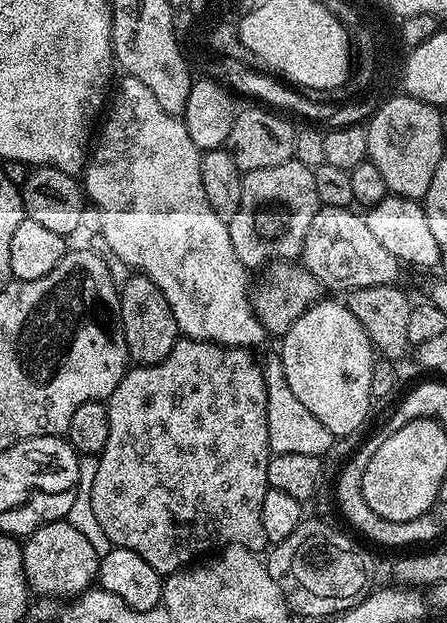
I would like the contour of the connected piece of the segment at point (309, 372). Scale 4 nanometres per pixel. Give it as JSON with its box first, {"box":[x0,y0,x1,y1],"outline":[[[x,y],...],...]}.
{"box":[280,299,376,438],"outline":[[[319,299],[318,303],[313,304],[307,312],[300,314],[300,318],[296,318],[296,322],[292,322],[290,329],[281,337],[282,353],[280,353],[280,359],[284,366],[284,378],[288,378],[288,386],[292,386],[292,394],[296,394],[296,398],[300,398],[300,403],[324,425],[324,430],[328,430],[335,438],[342,438],[342,436],[350,436],[353,432],[360,431],[362,423],[370,416],[370,408],[372,409],[370,391],[372,390],[372,370],[376,359],[376,349],[370,343],[364,326],[360,326],[360,322],[356,322],[356,314],[352,314],[352,310],[348,310],[341,299],[330,299],[334,300]]]}

